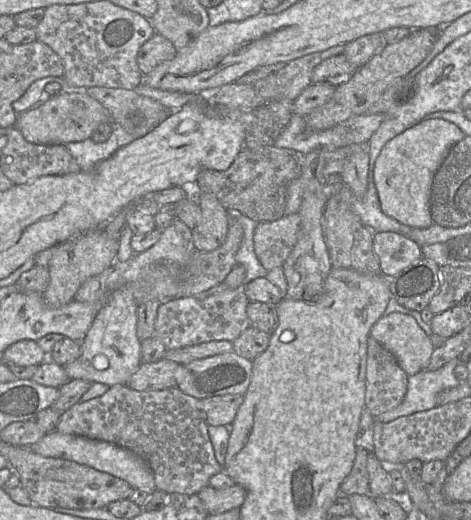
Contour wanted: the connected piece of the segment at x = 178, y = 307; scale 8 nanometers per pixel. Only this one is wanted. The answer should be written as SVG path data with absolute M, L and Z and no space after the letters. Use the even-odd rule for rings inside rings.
M224 282L194 296L171 299L158 307L153 336L159 338L167 350L210 341L233 342L251 326L247 315L249 302L245 284L231 289Z

